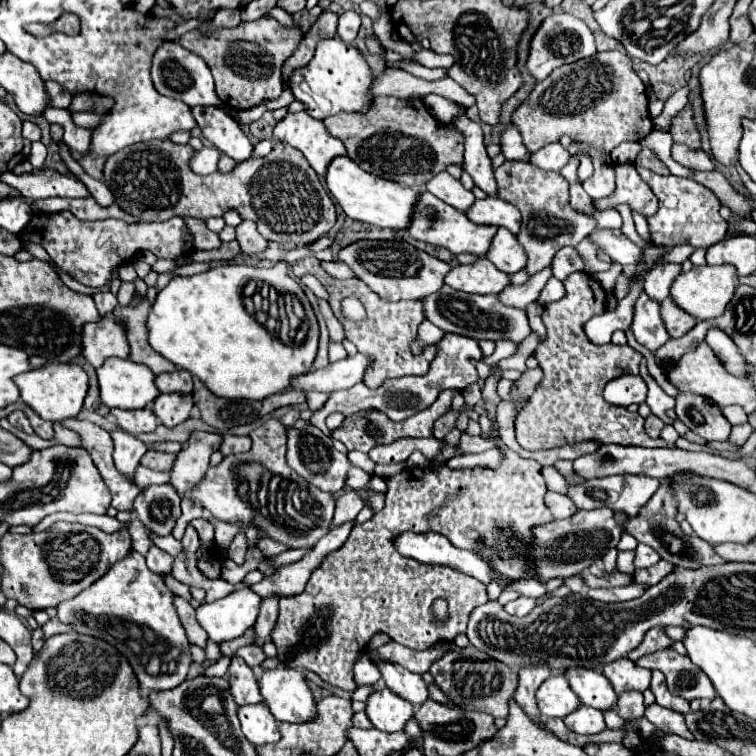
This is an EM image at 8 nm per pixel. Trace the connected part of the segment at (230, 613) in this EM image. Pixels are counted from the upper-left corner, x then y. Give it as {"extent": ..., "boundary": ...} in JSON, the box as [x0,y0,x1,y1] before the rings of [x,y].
{"extent":[196,587,260,643],"boundary":[[[240,587],[228,597],[214,603],[202,603],[196,609],[196,617],[208,637],[216,643],[242,637],[256,621],[260,611],[260,597],[248,589]]]}

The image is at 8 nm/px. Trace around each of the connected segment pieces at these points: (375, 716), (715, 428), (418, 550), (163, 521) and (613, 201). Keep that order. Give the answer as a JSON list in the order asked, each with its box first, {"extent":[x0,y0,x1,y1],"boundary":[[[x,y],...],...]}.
[{"extent":[366,687,414,733],"boundary":[[[384,687],[370,695],[366,703],[366,715],[376,729],[384,733],[396,733],[404,731],[406,721],[414,717],[414,707],[396,693],[392,693],[388,687]]]},{"extent":[674,393,730,441],"boundary":[[[678,393],[674,411],[690,431],[706,441],[726,441],[730,435],[730,423],[720,407],[702,395]]]},{"extent":[396,533,512,589],"boundary":[[[402,533],[396,537],[396,547],[402,555],[412,557],[420,563],[432,563],[432,565],[448,565],[454,569],[460,569],[462,573],[482,581],[484,585],[496,581],[502,589],[508,587],[512,581],[502,575],[494,575],[488,565],[478,559],[470,551],[456,549],[444,535],[438,533]]]},{"extent":[134,483,180,535],"boundary":[[[170,483],[150,485],[136,497],[134,511],[148,531],[168,535],[180,517],[180,495]]]},{"extent":[594,165,658,217],"boundary":[[[616,165],[616,191],[608,199],[598,199],[594,205],[598,209],[608,209],[626,203],[632,211],[650,217],[658,211],[658,199],[654,197],[650,185],[646,185],[632,165]]]}]

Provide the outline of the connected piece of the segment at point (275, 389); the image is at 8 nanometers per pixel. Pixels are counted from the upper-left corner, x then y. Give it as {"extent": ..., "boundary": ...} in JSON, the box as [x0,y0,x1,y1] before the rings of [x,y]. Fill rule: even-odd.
{"extent":[148,265,319,401],"boundary":[[[220,265],[206,273],[192,277],[174,277],[162,291],[150,309],[148,315],[148,341],[162,357],[178,365],[180,369],[190,371],[200,377],[200,381],[220,397],[238,397],[262,401],[270,395],[290,389],[294,377],[300,377],[312,369],[314,357],[318,351],[319,325],[313,308],[304,291],[295,294],[303,305],[306,319],[302,329],[306,329],[306,339],[296,345],[296,341],[282,341],[278,337],[280,327],[280,309],[270,303],[270,273],[272,269],[258,269],[248,265]],[[248,303],[258,303],[252,311]]]}

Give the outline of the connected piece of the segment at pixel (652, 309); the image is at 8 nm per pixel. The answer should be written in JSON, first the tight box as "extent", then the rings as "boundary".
{"extent":[632,291,670,351],"boundary":[[[642,291],[640,297],[634,303],[634,321],[632,321],[632,333],[640,345],[644,345],[650,351],[660,349],[670,335],[666,333],[666,327],[660,319],[660,305],[658,301],[650,301],[646,293]]]}

